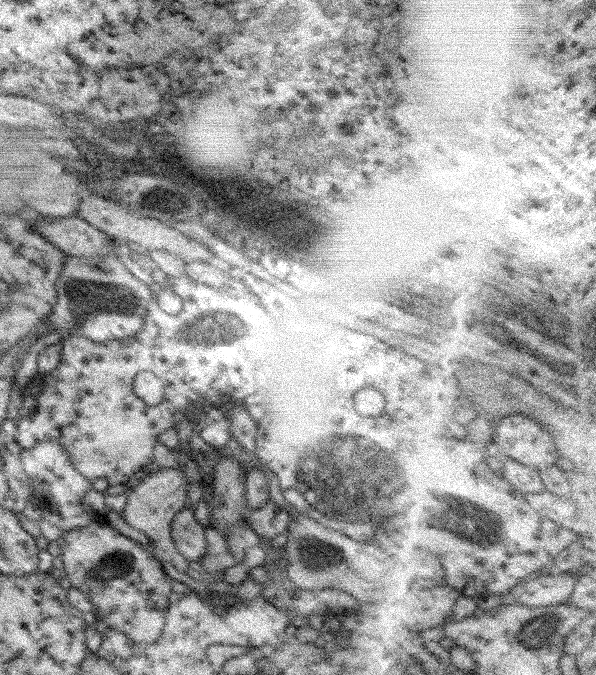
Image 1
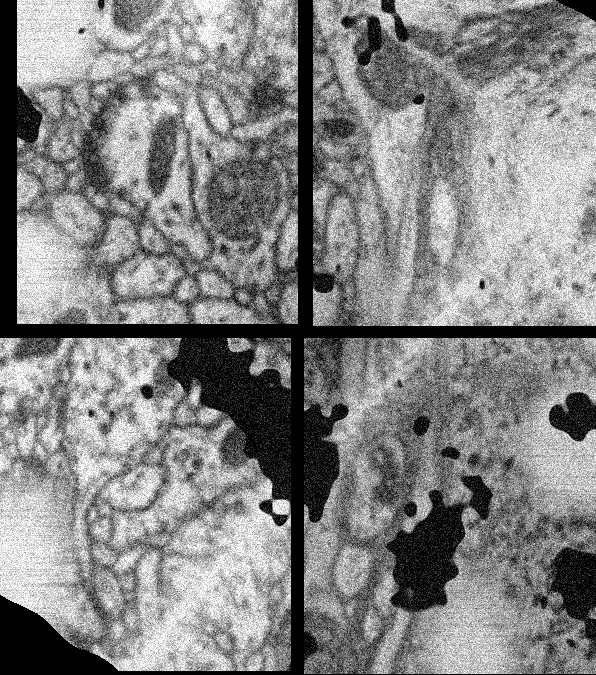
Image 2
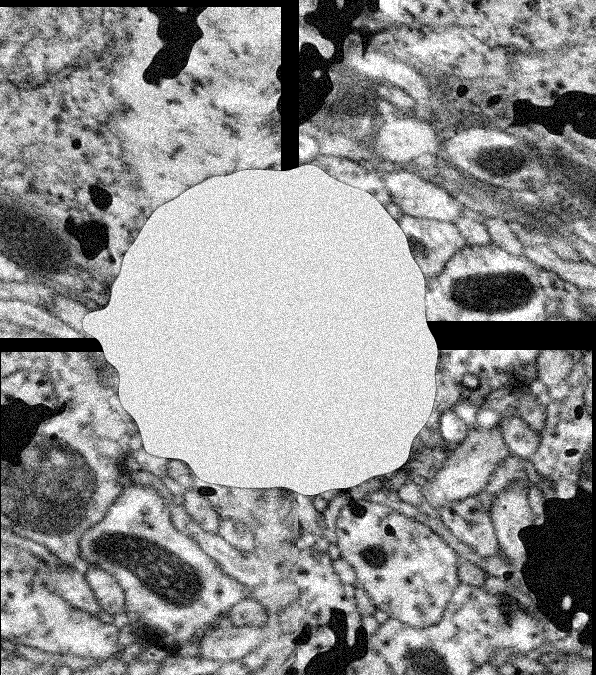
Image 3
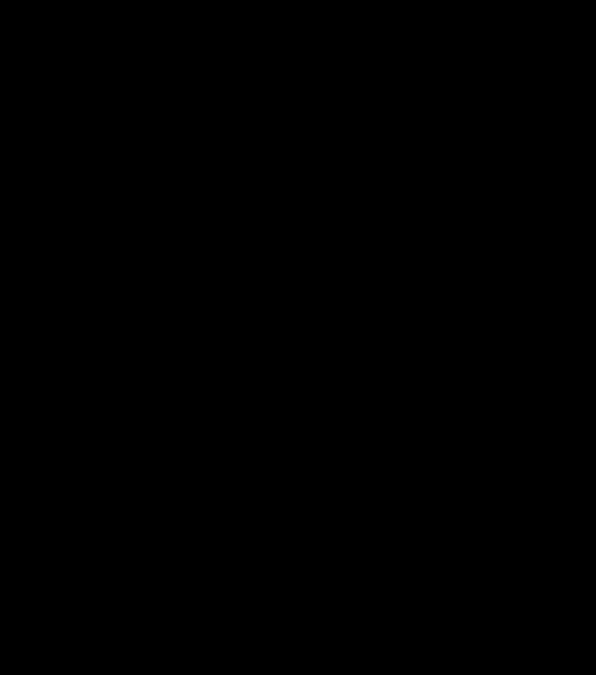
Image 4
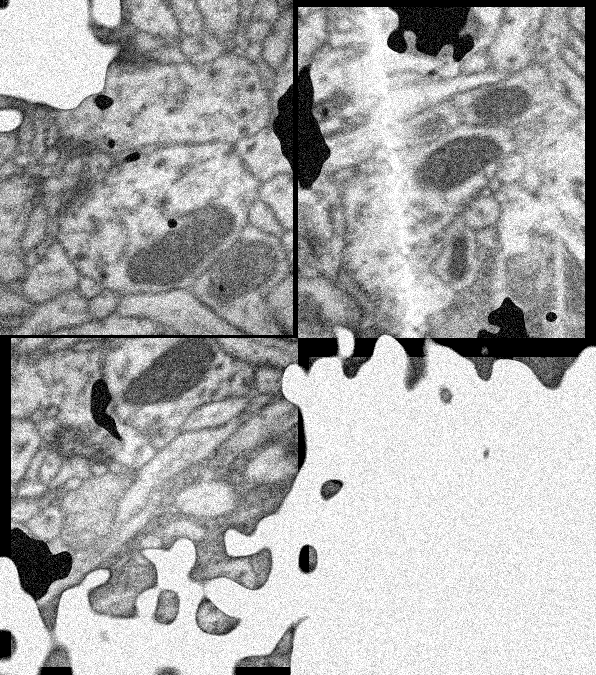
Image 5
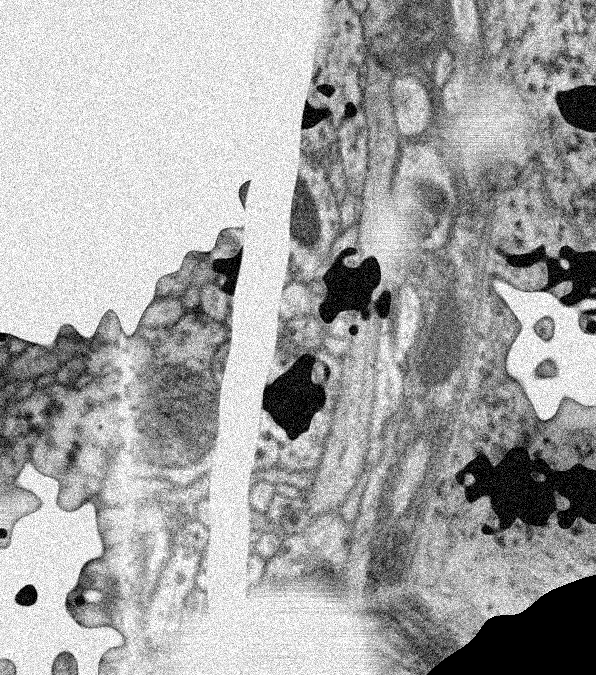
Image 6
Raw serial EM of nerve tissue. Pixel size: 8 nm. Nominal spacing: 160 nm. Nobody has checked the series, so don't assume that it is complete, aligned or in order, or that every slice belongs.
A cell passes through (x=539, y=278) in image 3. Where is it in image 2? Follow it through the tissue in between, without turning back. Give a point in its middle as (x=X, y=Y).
(x=203, y=464)

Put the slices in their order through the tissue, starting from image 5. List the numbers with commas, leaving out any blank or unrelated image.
5, 2, 6, 3, 1

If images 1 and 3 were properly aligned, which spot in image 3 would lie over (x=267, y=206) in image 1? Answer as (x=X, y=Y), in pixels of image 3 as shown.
(x=583, y=174)

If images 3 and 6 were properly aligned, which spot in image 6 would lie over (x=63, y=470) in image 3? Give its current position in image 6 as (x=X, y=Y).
(x=192, y=428)

